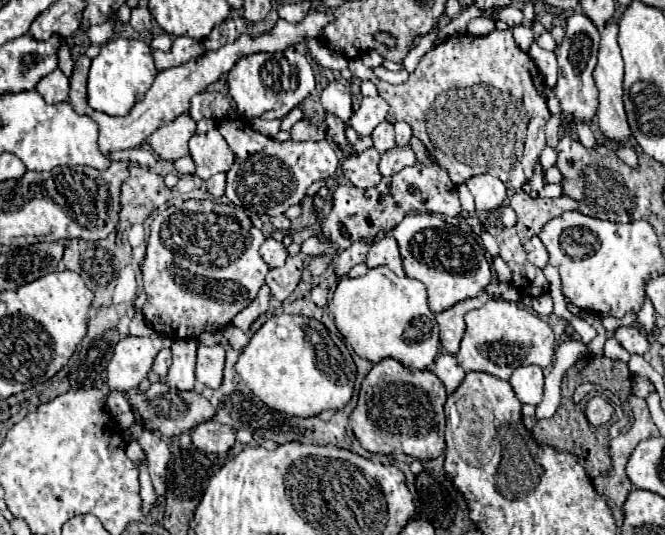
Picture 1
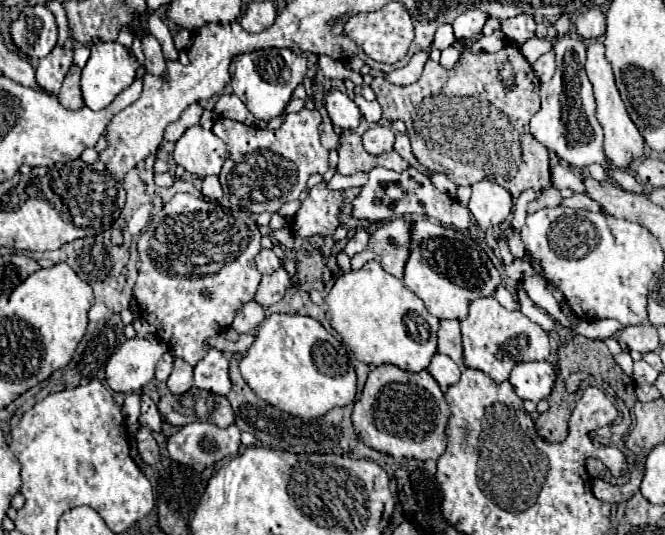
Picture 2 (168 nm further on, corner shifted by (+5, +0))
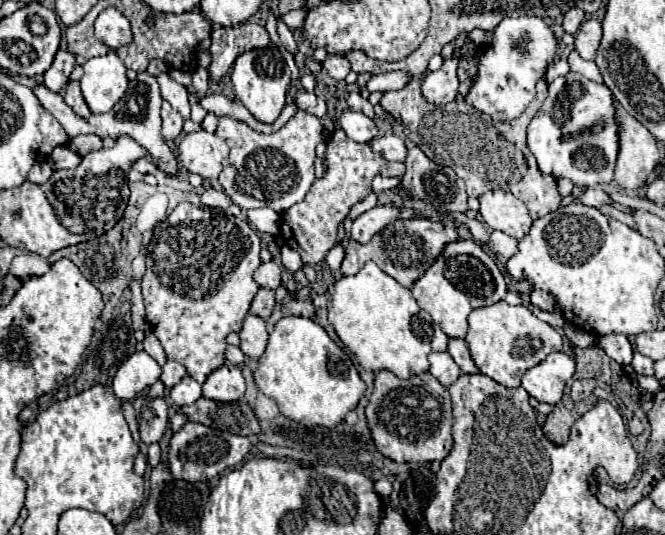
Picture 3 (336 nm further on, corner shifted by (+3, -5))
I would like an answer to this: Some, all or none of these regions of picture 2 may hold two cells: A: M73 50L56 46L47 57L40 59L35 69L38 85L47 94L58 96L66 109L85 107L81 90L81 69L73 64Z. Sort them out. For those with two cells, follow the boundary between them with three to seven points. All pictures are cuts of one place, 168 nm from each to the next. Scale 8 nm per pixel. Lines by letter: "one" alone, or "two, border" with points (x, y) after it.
A: two, border (72, 63), (61, 82), (61, 87), (57, 92), (58, 95)

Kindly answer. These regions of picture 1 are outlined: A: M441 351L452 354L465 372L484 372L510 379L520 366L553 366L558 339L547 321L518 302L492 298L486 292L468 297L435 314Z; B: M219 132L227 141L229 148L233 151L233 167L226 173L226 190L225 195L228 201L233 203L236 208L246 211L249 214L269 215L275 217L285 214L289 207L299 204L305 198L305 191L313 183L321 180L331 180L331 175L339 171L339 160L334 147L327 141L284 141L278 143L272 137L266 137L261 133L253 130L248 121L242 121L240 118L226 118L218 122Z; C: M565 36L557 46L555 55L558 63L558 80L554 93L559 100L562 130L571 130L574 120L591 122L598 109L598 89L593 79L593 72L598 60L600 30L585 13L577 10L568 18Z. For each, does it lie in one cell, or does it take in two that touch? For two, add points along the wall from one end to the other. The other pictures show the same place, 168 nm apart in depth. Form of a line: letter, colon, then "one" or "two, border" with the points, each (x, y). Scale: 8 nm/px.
A: two, border (491, 297), (479, 307), (469, 310), (463, 316), (465, 323), (464, 333), (455, 355)
B: one
C: one

